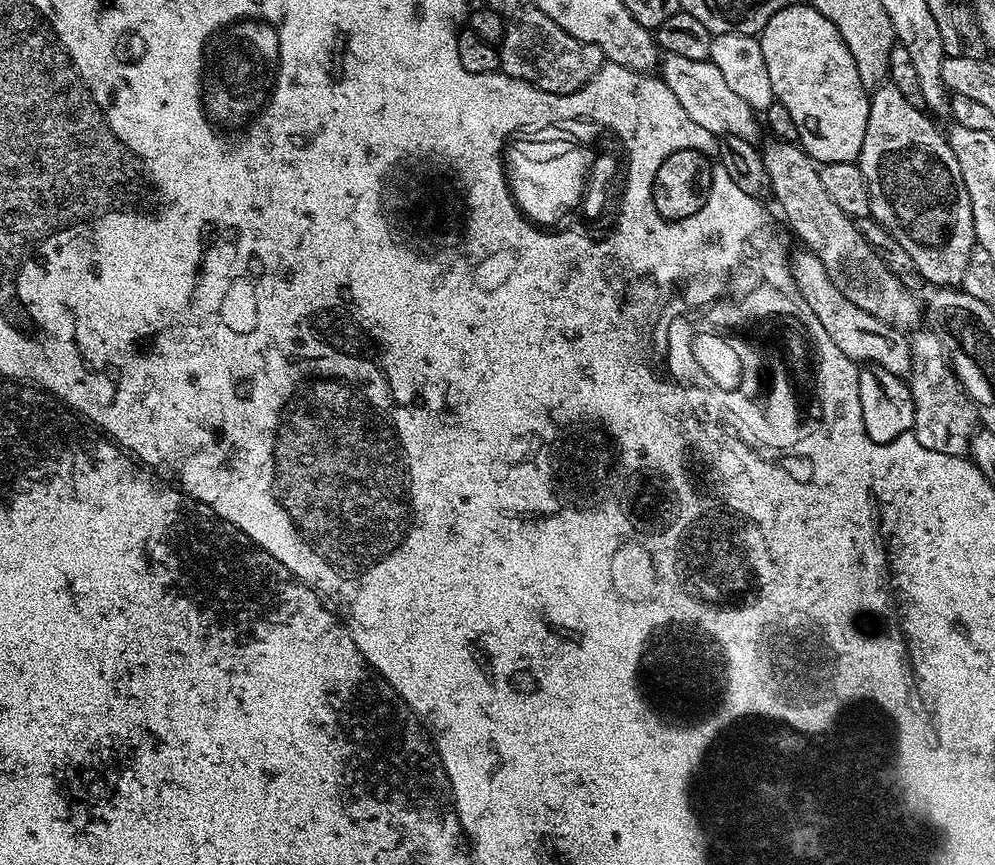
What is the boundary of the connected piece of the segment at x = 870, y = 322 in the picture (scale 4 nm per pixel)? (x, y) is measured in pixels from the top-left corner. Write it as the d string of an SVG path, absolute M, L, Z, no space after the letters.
M793 251L790 256L792 278L802 298L806 298L810 310L814 310L818 322L822 322L826 334L830 334L834 346L838 346L842 354L861 365L876 364L879 368L890 370L890 374L907 377L912 371L912 345L909 337L901 329L892 328L886 322L874 318L874 314L866 314L866 310L854 306L854 302L850 302L850 298L838 290L820 259L813 252L799 251Z

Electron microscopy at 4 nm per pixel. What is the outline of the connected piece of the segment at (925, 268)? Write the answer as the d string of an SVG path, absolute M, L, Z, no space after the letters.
M891 82L878 85L870 92L868 117L866 118L866 138L862 138L862 150L858 163L862 170L862 178L866 178L866 186L870 194L871 219L875 220L877 224L881 224L894 238L894 242L898 242L898 246L902 246L902 250L906 250L906 254L910 254L910 258L914 258L914 266L918 266L922 278L929 285L932 284L936 288L954 288L963 285L966 266L970 262L970 254L978 247L974 234L974 214L970 206L970 194L966 190L966 182L962 178L962 166L958 166L958 158L951 146L948 145L947 135L943 131L936 132L936 124L931 119L935 120L923 107L906 102L906 98L902 98L898 86L894 86Z

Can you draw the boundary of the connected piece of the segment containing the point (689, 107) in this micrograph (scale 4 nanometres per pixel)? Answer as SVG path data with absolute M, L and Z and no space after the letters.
M665 55L658 68L659 75L674 90L674 98L682 102L682 110L698 122L698 126L710 130L717 138L737 136L743 140L755 141L760 132L760 124L756 121L757 113L730 86L726 86L726 78L722 78L722 70L714 66L712 61L695 60L694 58L678 58Z

